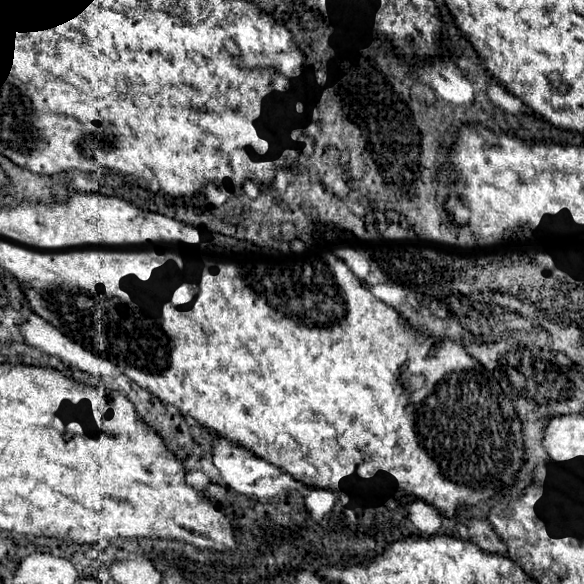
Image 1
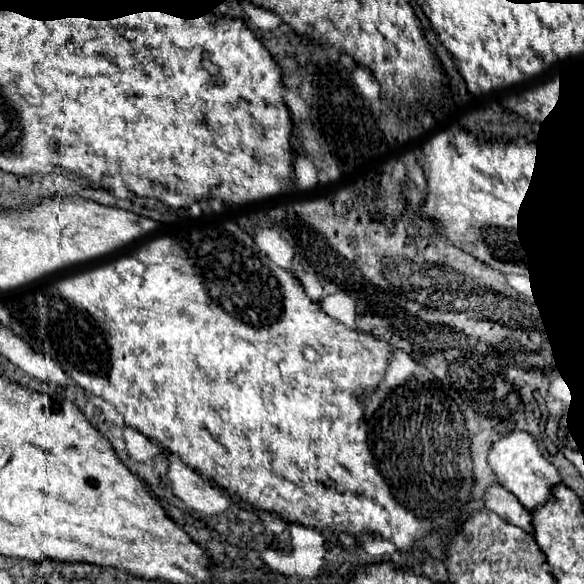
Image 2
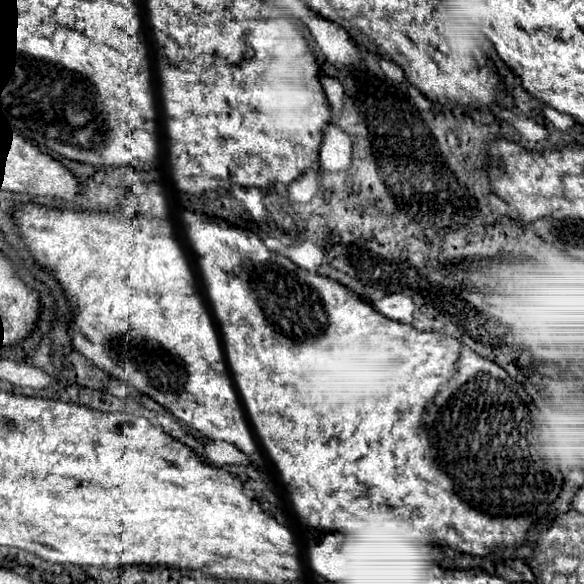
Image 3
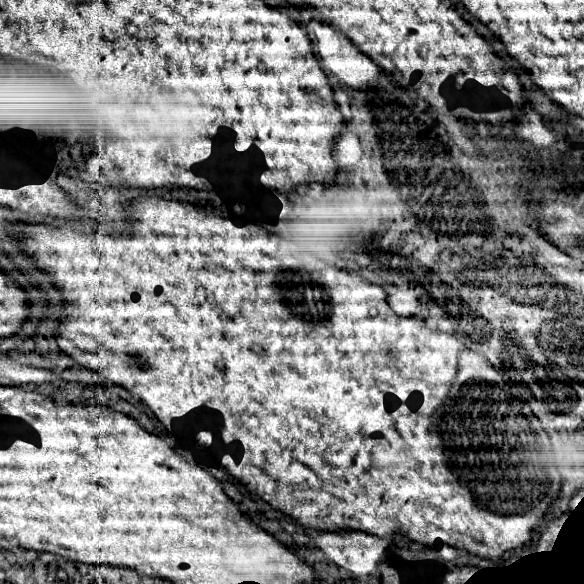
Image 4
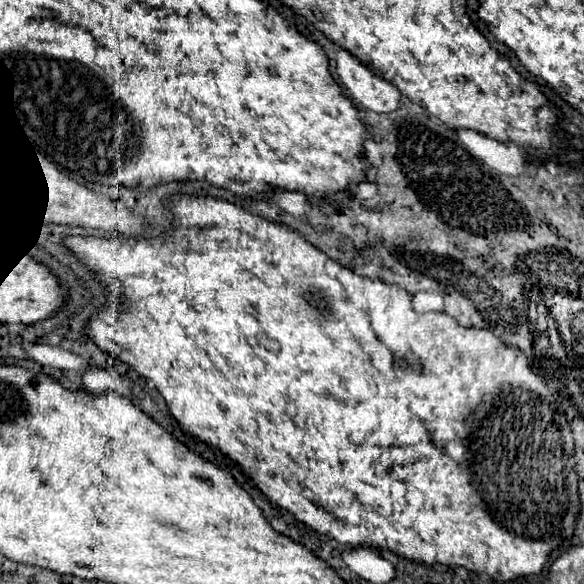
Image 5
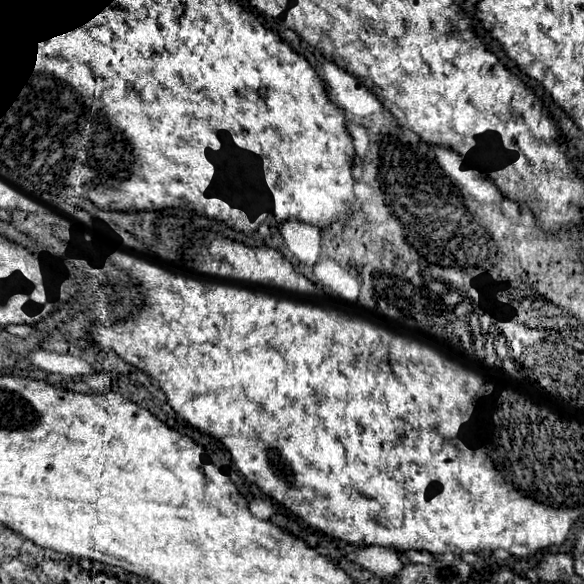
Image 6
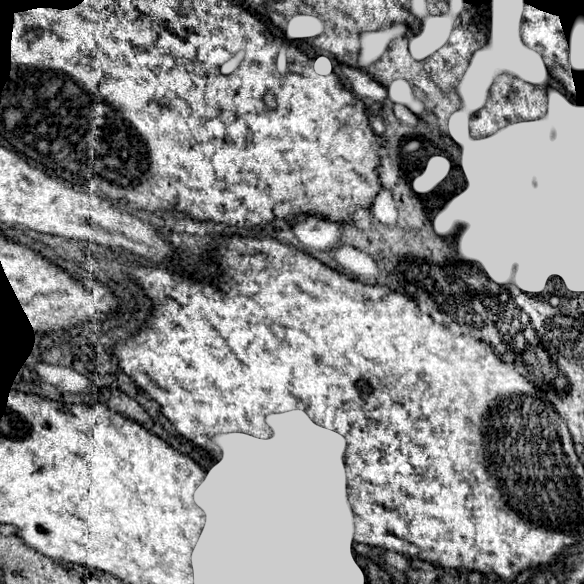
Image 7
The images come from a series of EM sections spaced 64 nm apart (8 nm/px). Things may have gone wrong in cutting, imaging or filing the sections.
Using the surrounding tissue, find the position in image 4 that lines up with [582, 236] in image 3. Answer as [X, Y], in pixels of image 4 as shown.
[577, 241]

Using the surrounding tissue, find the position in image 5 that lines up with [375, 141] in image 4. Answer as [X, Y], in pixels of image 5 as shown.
[388, 148]

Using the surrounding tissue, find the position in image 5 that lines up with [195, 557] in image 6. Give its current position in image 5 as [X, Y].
[221, 574]

